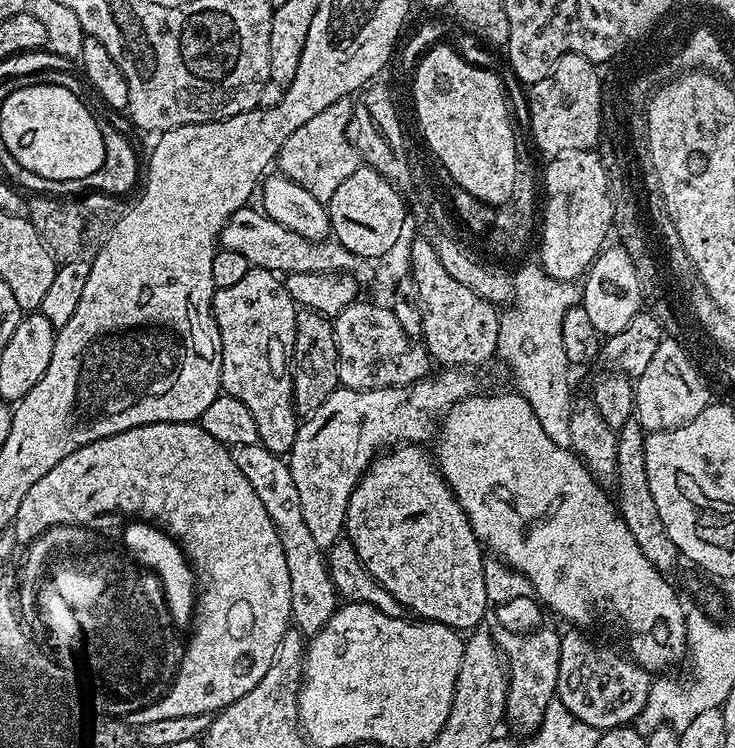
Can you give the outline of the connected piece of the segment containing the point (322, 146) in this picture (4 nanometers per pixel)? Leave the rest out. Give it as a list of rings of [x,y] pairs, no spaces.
[[[348,98],[334,102],[334,106],[326,106],[326,110],[322,110],[322,114],[314,114],[314,118],[310,118],[310,122],[298,126],[298,130],[294,130],[294,134],[290,134],[290,138],[286,138],[286,142],[280,148],[280,153],[277,154],[274,161],[279,175],[290,178],[290,182],[298,182],[298,186],[302,186],[302,190],[314,194],[314,198],[325,202],[334,198],[334,190],[338,190],[338,186],[342,186],[342,182],[346,182],[346,178],[350,178],[350,174],[354,174],[354,170],[361,167],[362,164],[362,157],[352,144],[350,135],[350,125],[354,119],[352,102]]]

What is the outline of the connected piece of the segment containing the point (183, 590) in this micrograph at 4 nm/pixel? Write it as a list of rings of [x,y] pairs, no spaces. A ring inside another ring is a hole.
[[[134,520],[130,523],[132,524],[123,527],[122,546],[128,550],[127,555],[130,558],[132,556],[158,579],[171,623],[178,628],[187,627],[195,615],[195,602],[198,595],[198,585],[192,565],[189,564],[179,544],[166,531],[148,521]]]

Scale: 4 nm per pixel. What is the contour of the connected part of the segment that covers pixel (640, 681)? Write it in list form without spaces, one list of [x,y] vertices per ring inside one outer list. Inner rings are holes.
[[[568,630],[560,637],[560,665],[558,666],[558,686],[556,687],[558,699],[565,710],[576,720],[581,720],[588,726],[599,730],[605,728],[623,728],[631,725],[646,706],[646,698],[650,694],[653,673],[647,672],[641,664],[636,663],[631,655],[619,656],[600,644],[595,644],[588,636],[583,636],[583,631]]]

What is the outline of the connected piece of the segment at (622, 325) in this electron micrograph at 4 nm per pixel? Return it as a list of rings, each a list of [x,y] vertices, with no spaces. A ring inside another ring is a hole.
[[[623,246],[605,247],[596,261],[588,267],[582,280],[582,307],[590,322],[594,322],[594,326],[600,331],[601,337],[618,334],[632,324],[633,318],[642,311],[640,291],[642,285],[634,270],[634,262],[630,262],[630,254],[626,254]]]

